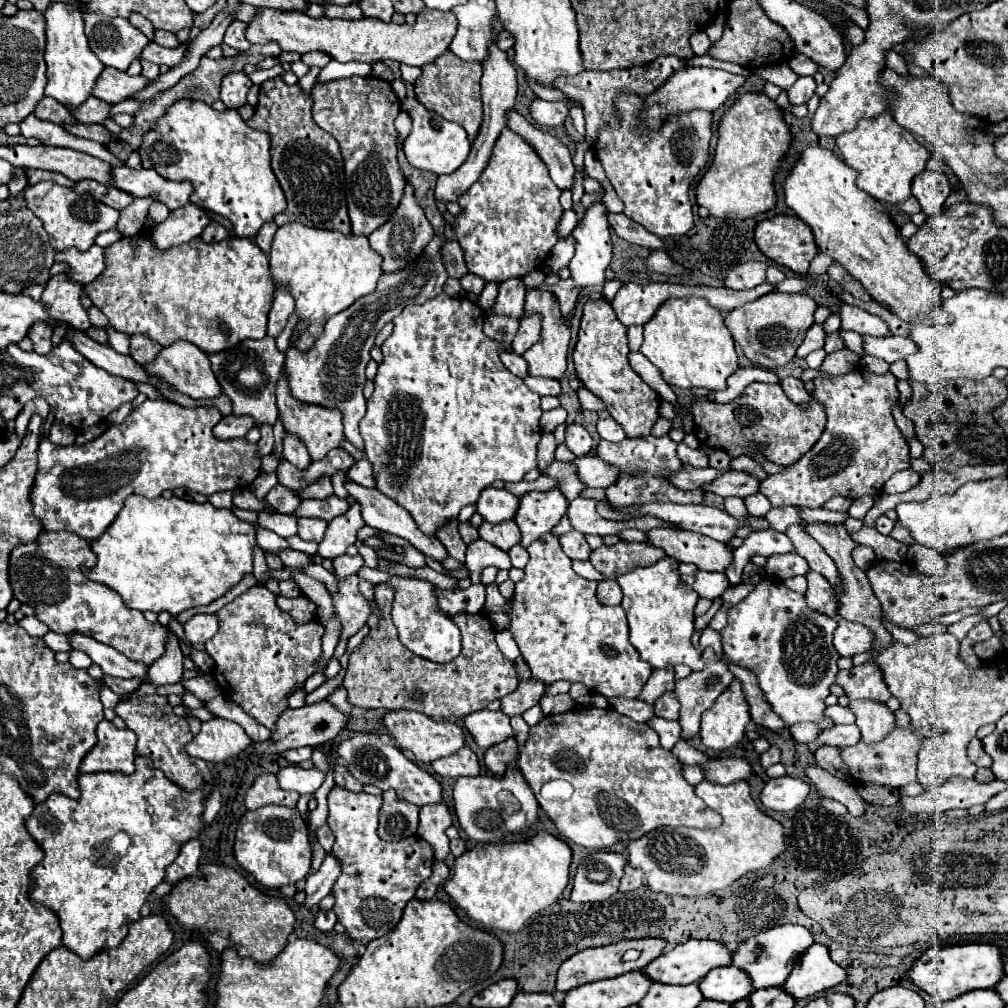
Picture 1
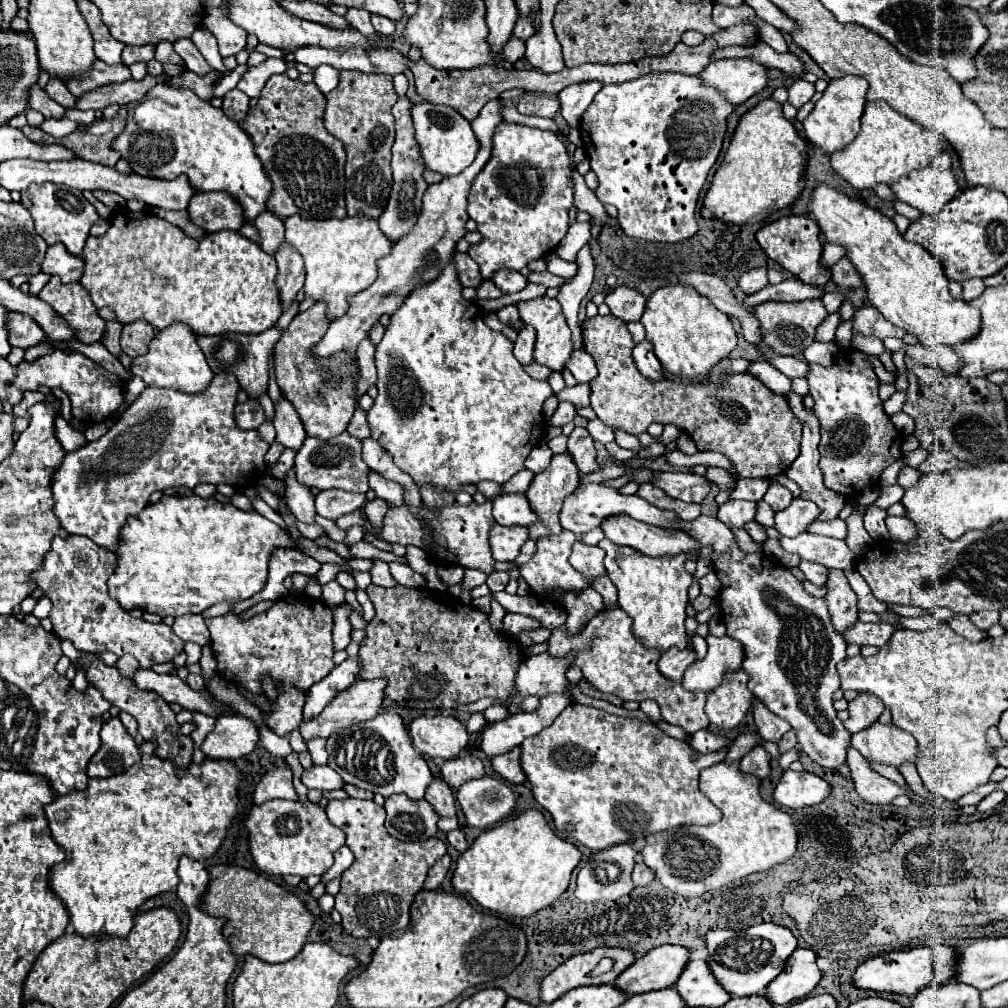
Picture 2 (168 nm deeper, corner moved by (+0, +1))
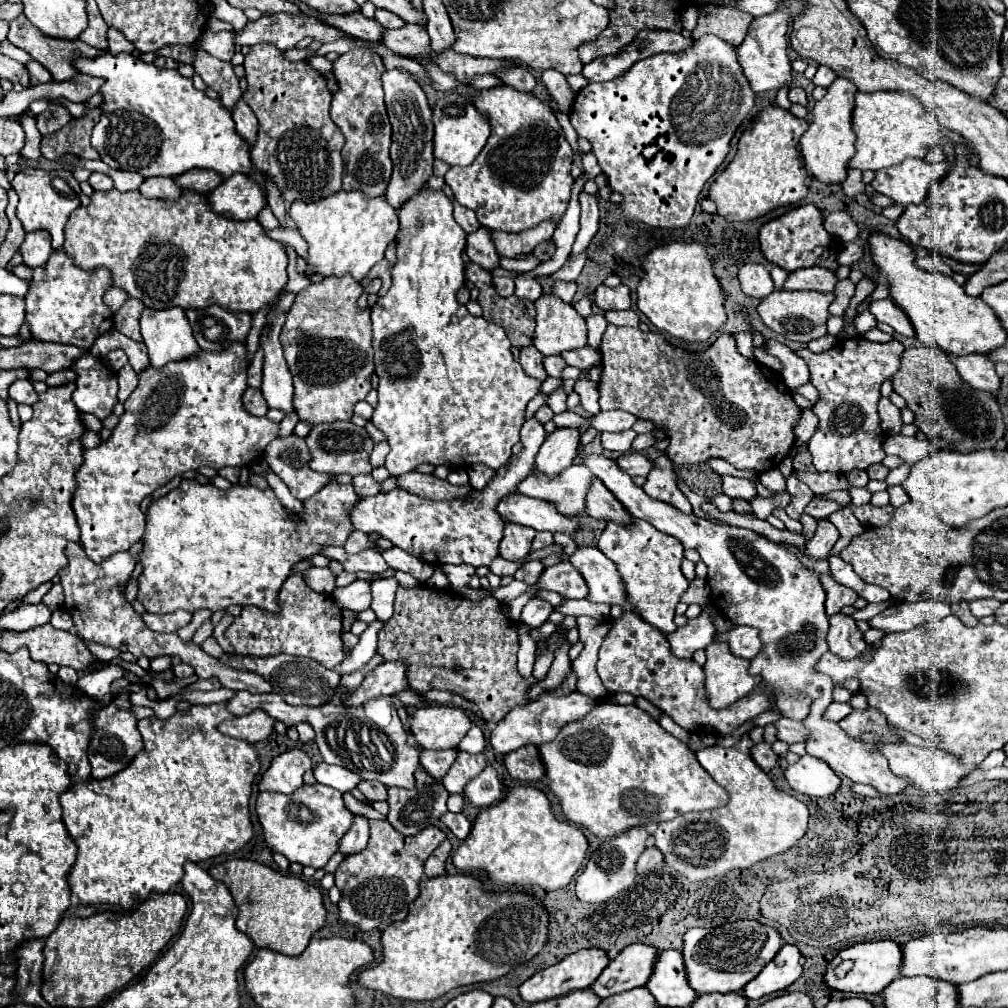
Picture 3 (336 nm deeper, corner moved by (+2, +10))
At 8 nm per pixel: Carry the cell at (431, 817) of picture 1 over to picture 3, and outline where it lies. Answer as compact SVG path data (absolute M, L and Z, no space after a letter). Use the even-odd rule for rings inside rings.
M448 749L448 751L422 751L422 755L420 755L422 767L428 771L430 777L434 777L438 781L446 775L446 771L454 763L454 759L456 759L456 749Z

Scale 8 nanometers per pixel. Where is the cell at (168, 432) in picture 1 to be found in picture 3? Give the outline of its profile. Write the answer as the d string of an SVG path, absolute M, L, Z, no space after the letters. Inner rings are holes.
M240 343L230 345L222 353L200 351L192 359L166 365L164 369L148 367L140 373L138 387L124 401L124 415L112 435L98 447L86 449L84 463L74 473L76 491L72 497L72 509L82 531L80 541L92 561L100 563L112 553L128 551L140 541L144 535L144 515L140 503L172 477L204 465L212 469L248 467L264 455L266 445L278 435L278 423L246 413L242 407L242 393L246 387L246 347Z

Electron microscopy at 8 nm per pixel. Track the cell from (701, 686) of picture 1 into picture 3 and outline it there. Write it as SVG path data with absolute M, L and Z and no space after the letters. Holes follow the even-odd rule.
M736 625L736 627L728 629L728 631L716 633L716 635L714 635L714 641L728 643L728 645L730 645L730 651L732 651L736 657L742 657L742 659L754 659L756 653L760 651L758 629L754 629L754 627Z

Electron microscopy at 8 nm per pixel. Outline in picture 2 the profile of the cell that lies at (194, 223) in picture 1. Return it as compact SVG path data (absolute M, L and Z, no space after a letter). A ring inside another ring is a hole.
M198 192L190 200L188 214L190 220L206 232L240 230L242 224L246 224L242 206L238 206L238 200L226 192Z

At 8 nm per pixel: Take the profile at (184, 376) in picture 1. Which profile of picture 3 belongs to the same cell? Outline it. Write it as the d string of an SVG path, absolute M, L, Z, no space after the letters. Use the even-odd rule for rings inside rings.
M146 307L140 317L140 332L154 369L160 369L170 361L184 361L200 351L186 313L180 307L162 311Z

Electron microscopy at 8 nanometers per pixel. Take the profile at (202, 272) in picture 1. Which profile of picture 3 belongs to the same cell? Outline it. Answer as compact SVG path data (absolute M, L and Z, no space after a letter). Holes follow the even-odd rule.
M96 191L88 207L80 207L70 215L62 251L84 271L106 267L112 273L112 287L124 289L128 297L142 301L148 309L208 309L220 305L222 309L254 315L278 299L288 283L284 245L272 241L256 219L234 221L216 215L204 201L206 197L194 191L184 191L176 203L146 199L140 191Z

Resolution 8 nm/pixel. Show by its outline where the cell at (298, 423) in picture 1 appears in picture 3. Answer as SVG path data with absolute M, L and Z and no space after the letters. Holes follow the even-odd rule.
M324 277L320 283L314 283L302 289L290 311L286 313L284 329L280 333L280 343L284 349L284 357L288 369L294 377L294 409L300 421L310 425L318 423L334 423L334 421L350 421L354 417L356 401L368 395L370 375L374 371L374 353L372 353L372 325L370 325L370 309L360 311L356 301L362 295L362 285L352 277Z

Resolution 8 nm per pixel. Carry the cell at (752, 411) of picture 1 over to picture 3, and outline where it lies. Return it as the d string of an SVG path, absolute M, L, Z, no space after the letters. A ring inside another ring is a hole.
M608 325L602 343L602 377L600 377L600 409L620 409L638 419L650 419L654 425L668 427L670 445L666 455L678 465L702 463L710 457L722 457L736 469L764 473L776 469L790 455L796 435L794 427L800 419L800 407L784 385L778 371L742 357L736 351L732 335L722 335L702 353L686 353L668 345L658 333L642 333L634 327Z

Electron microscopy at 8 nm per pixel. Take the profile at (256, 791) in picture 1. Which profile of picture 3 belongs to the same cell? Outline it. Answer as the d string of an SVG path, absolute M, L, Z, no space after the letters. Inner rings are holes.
M300 749L286 751L272 759L270 767L266 769L266 773L262 775L262 779L258 783L258 789L260 791L292 793L300 785L304 785L302 775L308 769L312 769L312 761L304 751L300 751Z

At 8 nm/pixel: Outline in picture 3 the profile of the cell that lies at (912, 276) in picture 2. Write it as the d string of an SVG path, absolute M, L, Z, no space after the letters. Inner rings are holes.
M872 233L868 237L872 263L878 267L884 283L888 285L890 299L908 315L916 339L926 345L938 345L952 355L982 353L1004 345L1004 329L992 309L980 299L970 297L964 289L948 275L938 275L916 265L916 251L902 239L888 237L884 233Z

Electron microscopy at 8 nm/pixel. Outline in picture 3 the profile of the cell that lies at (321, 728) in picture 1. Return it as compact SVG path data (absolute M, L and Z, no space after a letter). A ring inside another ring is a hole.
M390 661L374 667L342 705L364 705L376 697L390 697L406 689L406 663Z

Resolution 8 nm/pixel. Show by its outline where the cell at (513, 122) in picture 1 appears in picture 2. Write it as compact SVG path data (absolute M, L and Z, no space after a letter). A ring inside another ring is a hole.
M572 170L572 182L574 182L574 206L576 206L576 210L584 210L592 218L598 218L600 222L606 222L608 220L608 214L606 214L602 202L584 184L584 178L576 170Z

